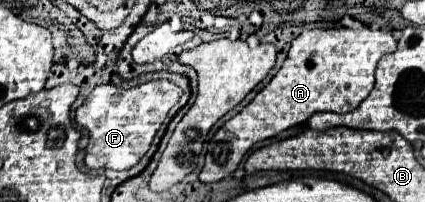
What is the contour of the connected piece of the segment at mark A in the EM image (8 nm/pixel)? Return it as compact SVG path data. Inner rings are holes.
M362 26L360 30L316 28L300 32L300 36L292 40L290 52L278 74L208 142L200 180L218 182L230 176L256 142L298 126L316 112L352 112L358 108L374 88L374 70L378 60L394 50L396 40L390 30L372 30Z

